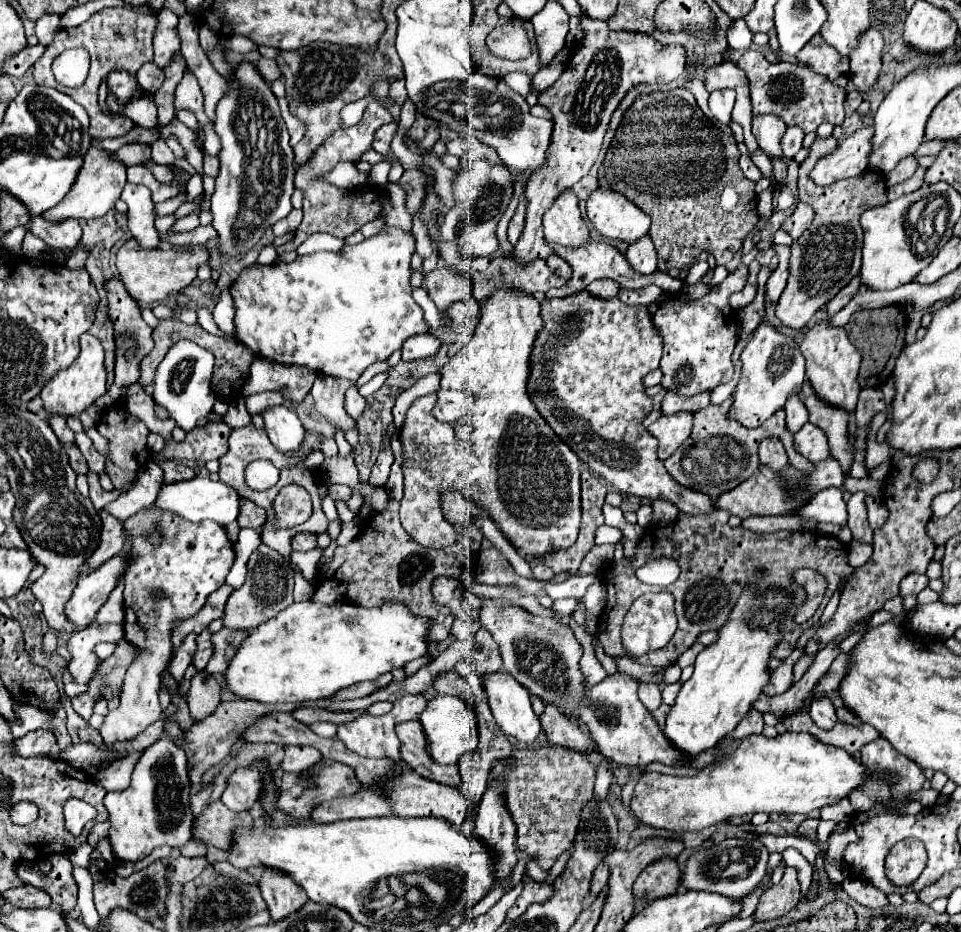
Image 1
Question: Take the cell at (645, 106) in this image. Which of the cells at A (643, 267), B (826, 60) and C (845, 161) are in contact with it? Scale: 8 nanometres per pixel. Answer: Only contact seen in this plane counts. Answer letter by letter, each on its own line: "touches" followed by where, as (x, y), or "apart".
A: touches (655, 250)
B: apart
C: apart

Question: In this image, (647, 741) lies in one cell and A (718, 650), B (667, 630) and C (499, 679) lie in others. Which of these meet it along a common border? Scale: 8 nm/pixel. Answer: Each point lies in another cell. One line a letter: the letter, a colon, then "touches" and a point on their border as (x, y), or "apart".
A: touches (672, 744)
B: apart
C: touches (518, 681)

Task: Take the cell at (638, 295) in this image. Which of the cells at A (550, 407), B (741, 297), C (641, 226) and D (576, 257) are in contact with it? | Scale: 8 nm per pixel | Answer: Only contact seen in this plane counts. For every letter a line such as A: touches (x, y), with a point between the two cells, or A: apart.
A: touches (629, 304)
B: apart
C: apart
D: touches (645, 286)

